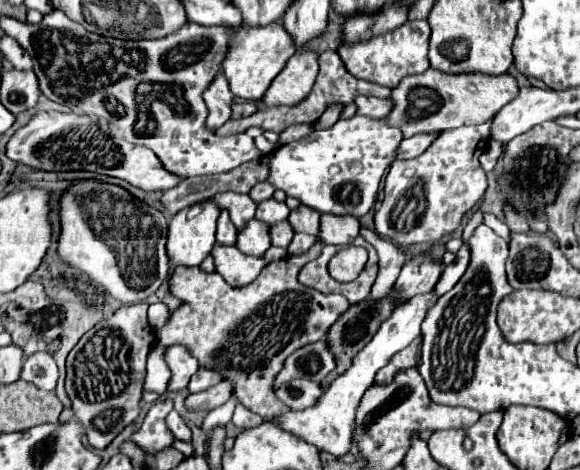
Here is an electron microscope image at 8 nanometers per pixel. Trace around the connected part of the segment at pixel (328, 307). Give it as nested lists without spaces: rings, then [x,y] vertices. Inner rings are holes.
[[[317,239],[317,243],[307,253],[269,263],[253,283],[243,287],[231,287],[219,273],[205,273],[199,267],[195,269],[187,269],[183,265],[175,267],[169,279],[169,291],[175,297],[181,297],[185,305],[181,305],[165,323],[165,327],[157,331],[157,343],[163,347],[185,345],[191,351],[191,355],[199,361],[199,367],[221,373],[225,381],[233,383],[233,397],[237,397],[239,403],[243,403],[247,409],[255,411],[263,419],[273,419],[277,415],[287,413],[289,411],[287,405],[283,405],[273,395],[273,383],[277,373],[283,369],[283,361],[287,359],[287,355],[305,347],[307,343],[325,339],[327,331],[337,321],[337,317],[349,309],[347,299],[337,299],[337,295],[325,295],[311,287],[305,287],[297,281],[297,273],[287,273],[287,265],[289,271],[291,269],[299,271],[305,263],[319,257],[321,249],[323,241]]]

